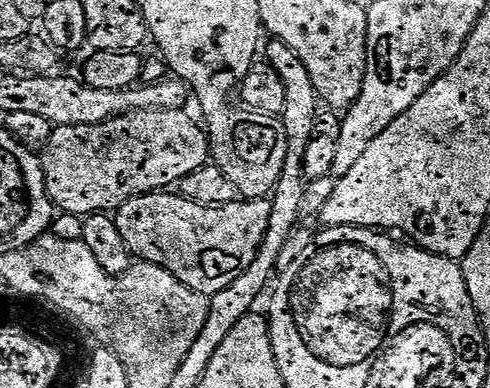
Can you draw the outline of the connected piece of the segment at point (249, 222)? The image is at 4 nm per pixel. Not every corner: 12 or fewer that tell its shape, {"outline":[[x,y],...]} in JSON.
{"outline":[[152,191],[115,211],[133,257],[211,298],[250,270],[272,201]]}

